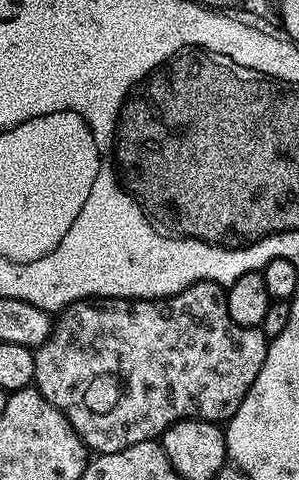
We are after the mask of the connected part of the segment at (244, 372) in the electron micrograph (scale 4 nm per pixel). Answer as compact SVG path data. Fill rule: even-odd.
M200 281L187 287L183 292L176 293L173 297L160 299L98 297L71 303L67 308L60 310L53 332L42 345L37 346L33 354L35 388L45 396L47 403L54 405L69 420L73 430L81 437L81 442L84 443L86 450L97 455L123 451L135 443L160 438L167 427L171 427L176 421L182 421L184 417L202 417L205 421L218 423L228 422L229 418L235 415L239 403L243 403L251 383L255 383L255 375L259 375L259 371L263 367L263 359L268 353L269 341L260 328L248 329L235 323L235 319L231 319L231 311L227 311L225 295L226 290L218 282Z

